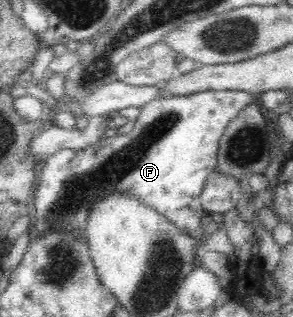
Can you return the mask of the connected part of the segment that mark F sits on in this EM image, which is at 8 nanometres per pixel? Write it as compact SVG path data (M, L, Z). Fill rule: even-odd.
M207 90L187 96L155 98L140 107L140 114L134 121L134 127L126 135L105 136L85 149L58 149L45 159L39 186L35 193L32 193L31 199L34 200L36 209L30 224L32 234L37 235L53 228L67 228L85 235L84 227L91 206L94 206L95 200L100 200L106 193L115 190L131 192L133 196L137 196L173 224L191 233L201 225L201 217L207 214L202 209L200 193L207 177L216 168L216 155L221 136L231 120L254 99L258 99L258 96L231 90Z

